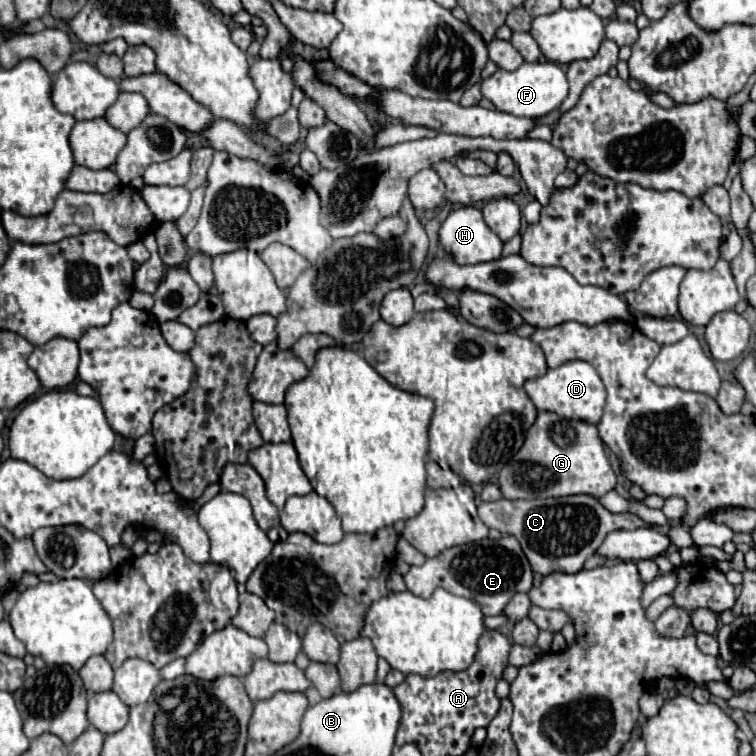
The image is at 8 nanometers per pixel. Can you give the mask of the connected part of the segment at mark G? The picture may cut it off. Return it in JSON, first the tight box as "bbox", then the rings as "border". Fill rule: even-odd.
{"bbox":[499,412,617,500],"border":[[[539,412],[535,424],[527,432],[525,444],[499,472],[501,492],[509,500],[557,498],[571,494],[589,494],[601,498],[613,490],[615,484],[617,476],[607,460],[597,426],[581,420],[567,420],[555,412]]]}

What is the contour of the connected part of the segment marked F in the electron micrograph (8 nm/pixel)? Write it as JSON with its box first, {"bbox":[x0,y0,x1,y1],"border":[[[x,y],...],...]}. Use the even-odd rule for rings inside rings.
{"bbox":[481,60,567,118],"border":[[[547,60],[535,62],[535,64],[523,62],[515,72],[507,72],[499,68],[493,76],[485,78],[481,82],[481,94],[501,112],[509,112],[515,116],[541,118],[549,114],[551,110],[559,108],[561,102],[565,100],[567,78],[565,78],[565,72],[555,62],[547,62]]]}

